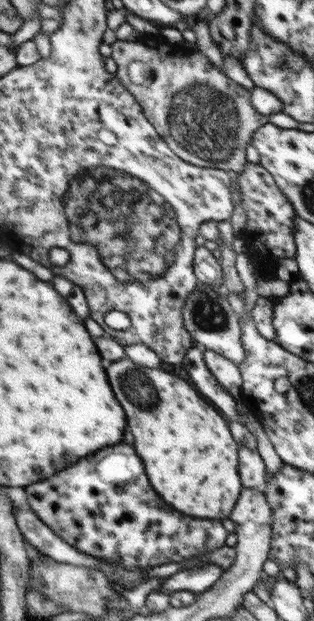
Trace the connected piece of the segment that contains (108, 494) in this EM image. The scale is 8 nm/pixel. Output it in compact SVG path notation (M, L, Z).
M117 444L95 452L89 458L79 460L77 464L61 470L53 478L45 482L37 482L33 486L26 486L24 490L30 509L49 527L59 538L83 554L122 564L124 568L142 568L149 570L168 562L181 562L186 558L200 556L204 552L211 553L215 548L225 545L227 531L219 519L197 520L185 516L177 510L161 510L165 502L155 494L151 488L145 466L137 456L133 446Z

